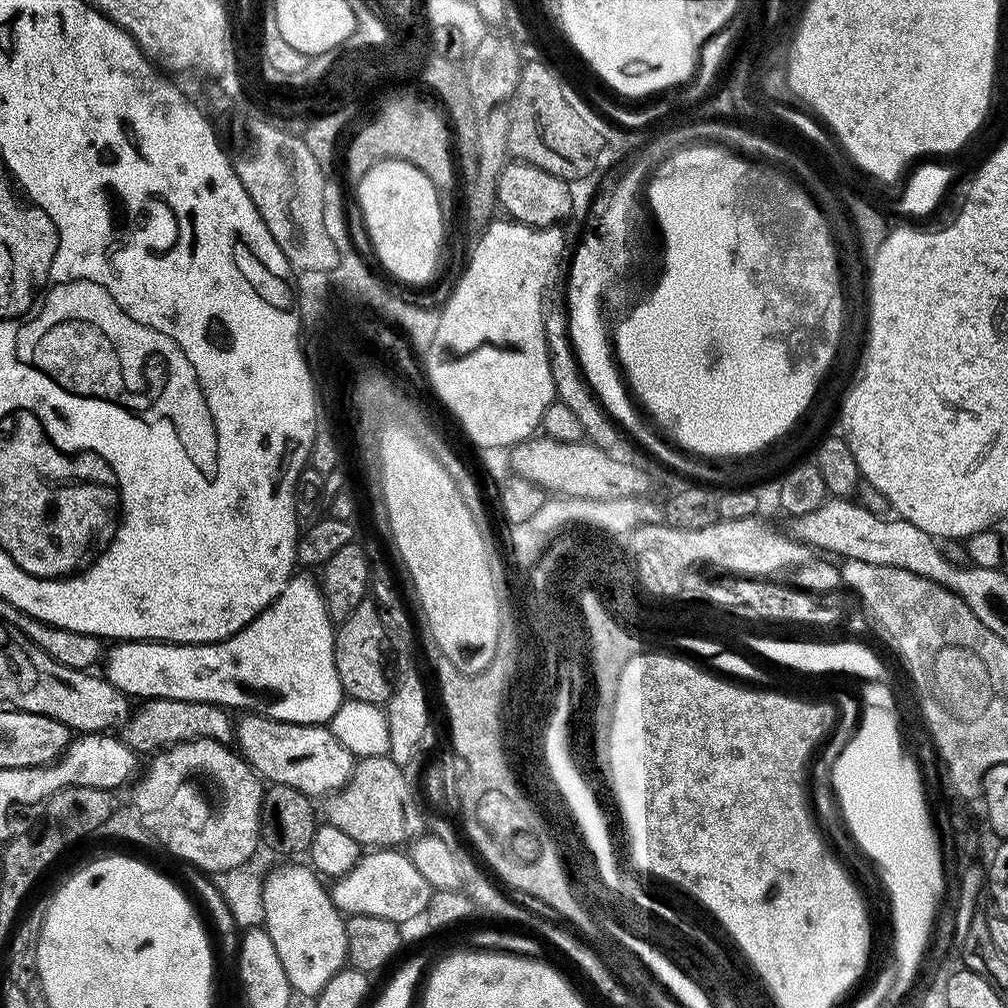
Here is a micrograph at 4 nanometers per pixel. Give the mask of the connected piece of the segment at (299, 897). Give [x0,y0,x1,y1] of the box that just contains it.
[263,862,348,998]

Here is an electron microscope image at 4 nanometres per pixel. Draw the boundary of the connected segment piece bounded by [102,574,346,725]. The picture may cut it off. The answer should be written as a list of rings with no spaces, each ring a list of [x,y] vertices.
[[[293,575],[288,585],[282,590],[282,594],[274,601],[265,612],[260,612],[240,632],[235,632],[230,638],[220,640],[216,644],[165,644],[158,640],[125,640],[116,642],[107,649],[106,659],[102,664],[104,679],[111,682],[119,692],[123,692],[129,698],[140,696],[141,701],[161,700],[162,698],[174,698],[178,702],[206,702],[207,704],[219,704],[225,710],[232,708],[244,708],[240,710],[255,710],[257,713],[269,716],[271,720],[281,720],[291,724],[322,724],[327,725],[336,713],[346,697],[344,687],[340,684],[338,670],[336,669],[336,633],[334,622],[328,617],[324,594],[320,591],[320,585],[315,579],[308,576]]]

